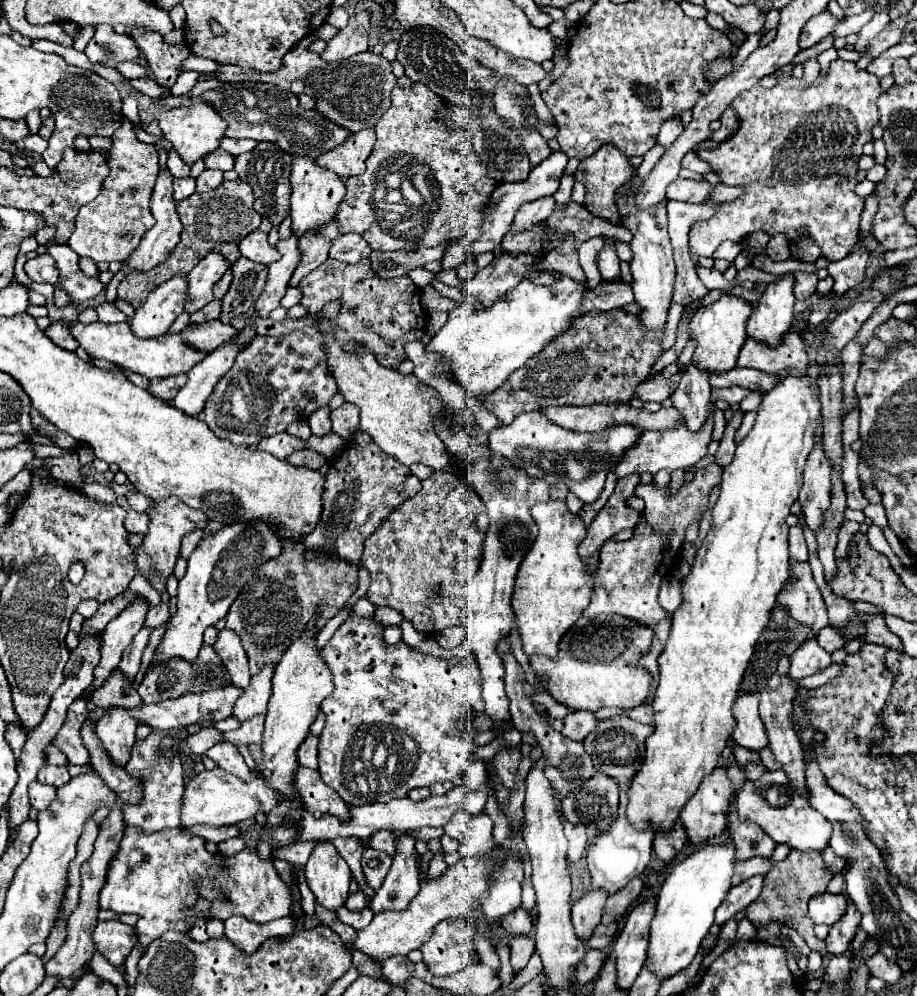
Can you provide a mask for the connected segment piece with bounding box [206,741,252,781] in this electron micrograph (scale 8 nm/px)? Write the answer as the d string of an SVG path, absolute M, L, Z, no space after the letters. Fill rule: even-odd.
M222 741L222 743L214 745L214 747L210 747L210 749L206 751L206 755L208 755L210 759L214 759L222 769L234 773L236 777L240 777L240 779L244 779L244 781L250 781L250 779L252 779L252 771L248 769L244 757L240 755L240 751L238 751L238 747L236 747L234 743Z

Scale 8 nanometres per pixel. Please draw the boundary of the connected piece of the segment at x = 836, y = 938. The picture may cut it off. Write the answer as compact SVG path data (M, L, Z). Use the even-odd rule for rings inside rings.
M848 903L846 913L840 917L840 921L830 927L830 933L826 937L826 947L830 955L844 955L856 935L856 929L860 925L860 913L856 911L854 903Z

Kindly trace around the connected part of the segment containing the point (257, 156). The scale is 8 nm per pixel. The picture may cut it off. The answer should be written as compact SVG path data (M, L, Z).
M258 143L256 149L252 149L250 153L238 155L236 157L236 167L234 171L238 173L240 181L246 181L256 195L254 201L254 209L260 215L266 215L274 227L278 227L282 223L282 219L290 213L290 163L292 157L288 153L282 153L282 149L278 149L278 145L270 145L270 143Z

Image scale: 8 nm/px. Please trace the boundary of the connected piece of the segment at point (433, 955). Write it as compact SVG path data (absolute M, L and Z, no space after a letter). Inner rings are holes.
M446 919L434 929L430 941L420 947L424 963L432 969L432 975L452 975L466 969L474 961L480 961L476 949L466 947L471 934L471 929L462 919Z

